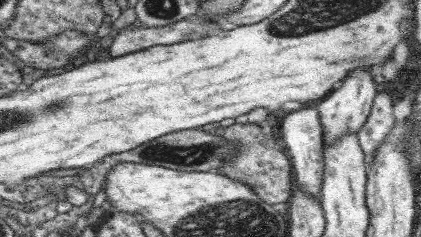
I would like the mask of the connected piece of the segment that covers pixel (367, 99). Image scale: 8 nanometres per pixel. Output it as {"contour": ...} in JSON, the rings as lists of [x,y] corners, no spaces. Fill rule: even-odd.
{"contour":[[[356,68],[352,74],[347,74],[347,77],[338,82],[336,88],[332,89],[315,106],[318,111],[320,126],[322,127],[323,144],[331,145],[342,135],[358,132],[368,116],[376,93],[376,83],[372,78],[370,68]]]}

